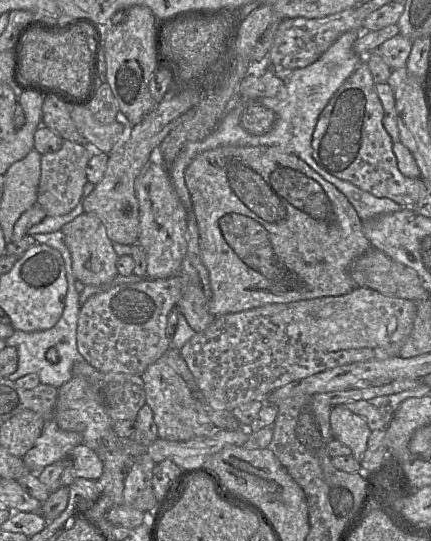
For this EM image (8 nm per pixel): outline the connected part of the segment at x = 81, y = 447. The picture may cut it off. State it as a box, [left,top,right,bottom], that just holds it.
[60,444,103,487]

